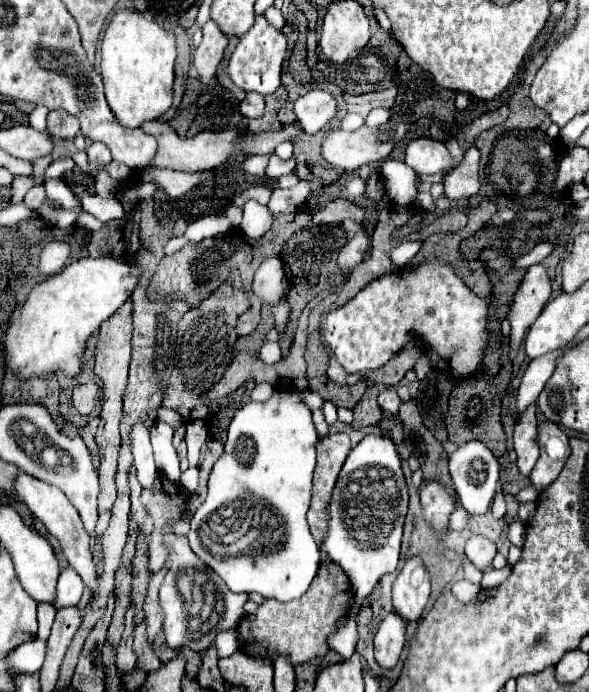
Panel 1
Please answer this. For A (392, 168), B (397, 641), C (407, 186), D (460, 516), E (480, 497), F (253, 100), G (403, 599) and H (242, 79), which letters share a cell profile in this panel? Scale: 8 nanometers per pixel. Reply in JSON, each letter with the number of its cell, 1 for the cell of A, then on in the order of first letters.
{"A":1,"B":2,"C":1,"D":3,"E":4,"F":5,"G":6,"H":7}

